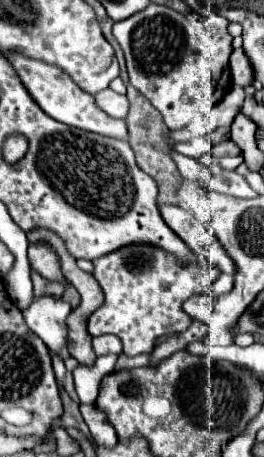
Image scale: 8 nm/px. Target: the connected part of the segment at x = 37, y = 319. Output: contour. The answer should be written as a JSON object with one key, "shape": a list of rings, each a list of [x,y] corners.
{"shape":[[[42,295],[32,301],[32,305],[24,311],[26,325],[48,345],[50,351],[60,353],[60,349],[66,345],[68,329],[64,325],[64,319],[72,307],[62,301],[62,297],[54,295]]]}

